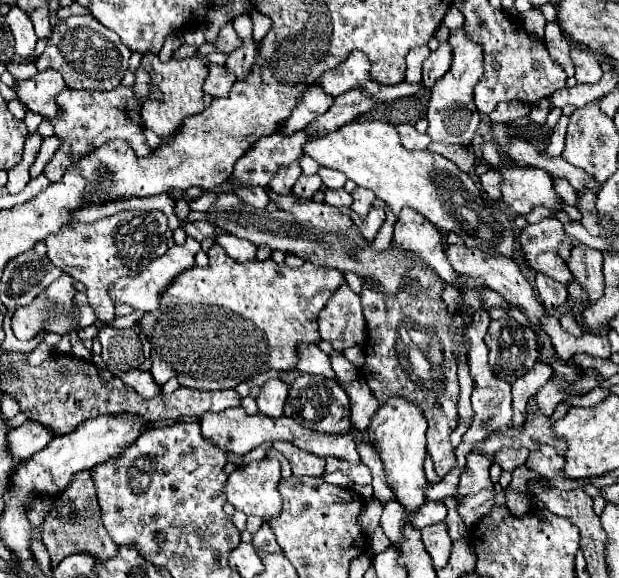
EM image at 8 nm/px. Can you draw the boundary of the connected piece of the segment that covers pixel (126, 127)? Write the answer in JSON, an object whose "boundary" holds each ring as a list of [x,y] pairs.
{"boundary":[[[116,87],[112,91],[86,91],[86,89],[64,89],[56,95],[58,115],[52,123],[54,135],[60,139],[58,151],[52,155],[48,165],[44,167],[44,175],[50,183],[60,181],[64,169],[76,163],[78,159],[90,155],[94,149],[104,145],[110,139],[124,139],[138,157],[146,157],[152,149],[146,145],[144,137],[144,119],[140,115],[142,101],[134,95],[133,87]]]}

